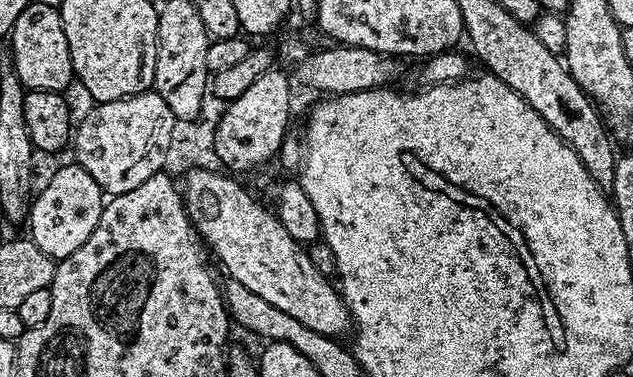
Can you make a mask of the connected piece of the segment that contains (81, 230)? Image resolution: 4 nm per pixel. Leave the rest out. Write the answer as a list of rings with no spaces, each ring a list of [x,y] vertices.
[[[79,165],[71,166],[58,168],[49,177],[48,184],[35,192],[26,220],[26,227],[32,230],[29,232],[34,245],[57,261],[70,257],[74,249],[82,249],[82,245],[86,245],[106,202],[105,192],[101,191],[98,181],[94,181],[94,177]]]

